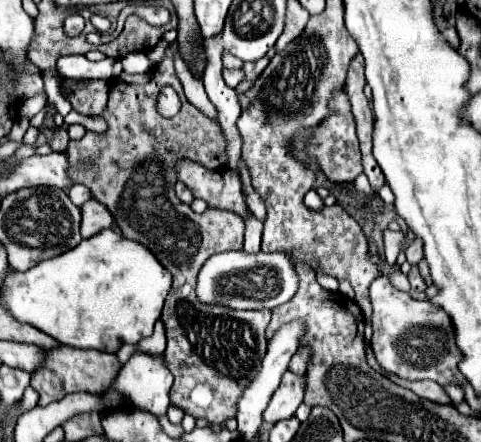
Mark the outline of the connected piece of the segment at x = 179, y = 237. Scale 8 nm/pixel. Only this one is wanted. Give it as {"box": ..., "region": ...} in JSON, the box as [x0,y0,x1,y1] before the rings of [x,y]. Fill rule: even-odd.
{"box":[50,43,272,425],"region":[[[172,43],[160,69],[152,69],[144,75],[120,75],[112,83],[110,99],[102,113],[108,121],[106,133],[96,135],[88,131],[80,141],[70,141],[64,129],[56,129],[50,147],[52,151],[68,151],[70,179],[86,185],[92,191],[92,197],[110,209],[122,235],[146,245],[174,277],[162,311],[162,323],[168,337],[164,361],[174,375],[170,403],[194,419],[224,425],[234,417],[236,401],[246,383],[254,379],[266,353],[264,331],[272,312],[268,309],[234,311],[222,305],[202,305],[196,297],[196,277],[206,259],[214,253],[242,249],[244,221],[234,211],[206,209],[198,215],[192,209],[174,209],[176,175],[172,179],[172,163],[176,159],[192,159],[208,169],[226,167],[226,141],[222,129],[216,120],[200,113],[184,97],[172,65],[176,51],[178,43]],[[164,85],[174,87],[182,101],[180,113],[172,119],[166,119],[156,111],[156,99]],[[86,157],[94,159],[96,167],[88,173],[78,173],[76,163]]]}

